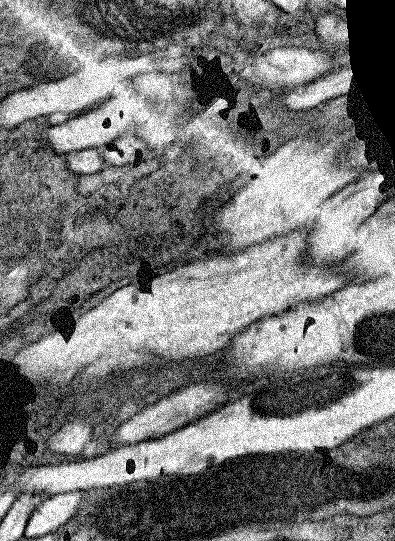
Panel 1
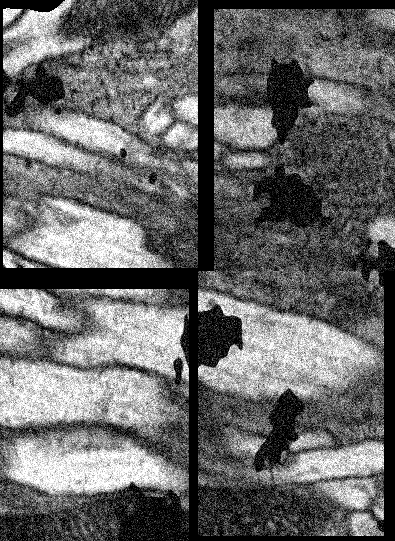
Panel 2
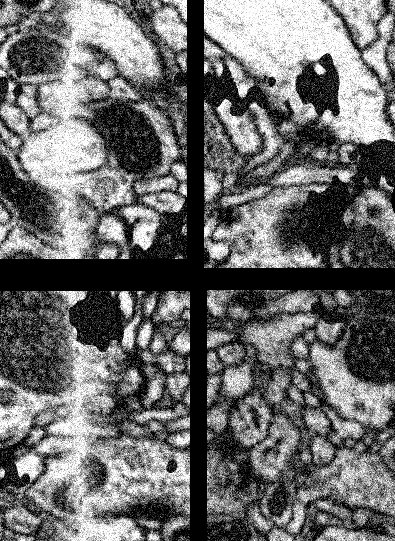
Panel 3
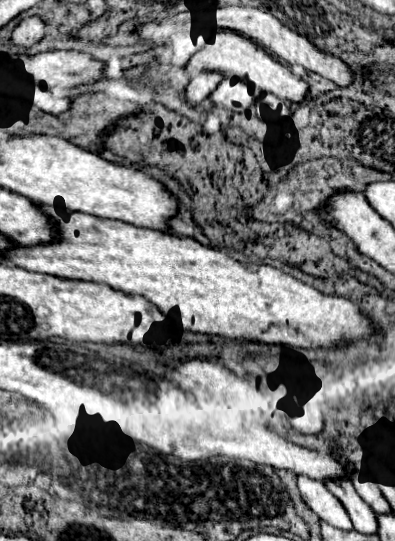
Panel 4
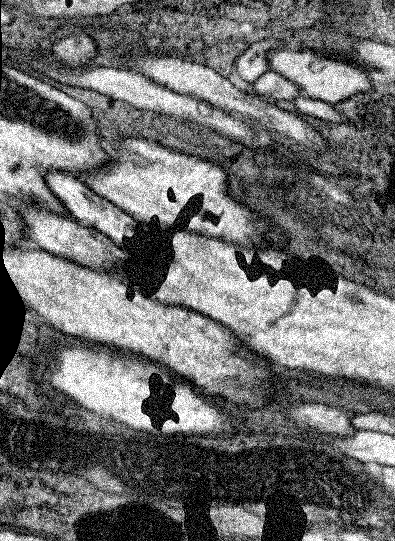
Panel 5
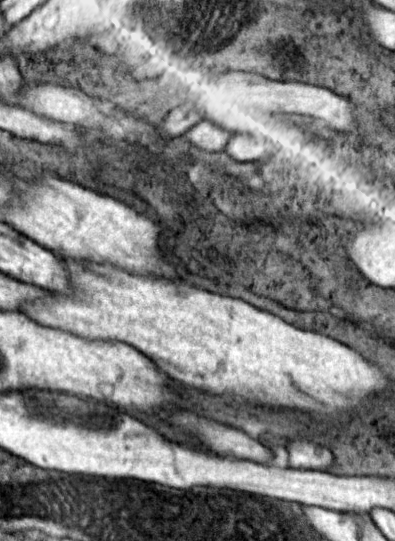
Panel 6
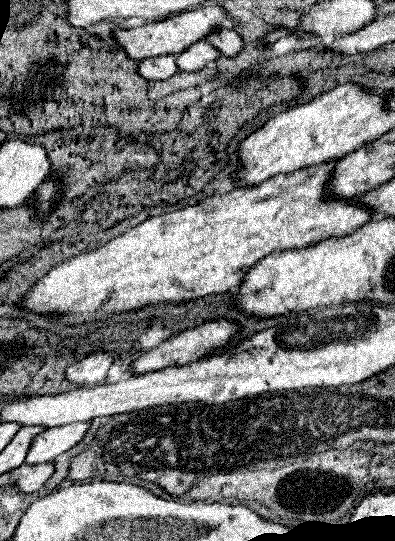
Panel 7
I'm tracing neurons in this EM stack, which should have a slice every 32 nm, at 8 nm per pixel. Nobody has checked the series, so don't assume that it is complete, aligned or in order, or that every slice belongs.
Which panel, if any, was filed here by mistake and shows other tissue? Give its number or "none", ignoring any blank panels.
3

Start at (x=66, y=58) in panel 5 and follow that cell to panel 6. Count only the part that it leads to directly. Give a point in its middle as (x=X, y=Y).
(x=4, y=77)

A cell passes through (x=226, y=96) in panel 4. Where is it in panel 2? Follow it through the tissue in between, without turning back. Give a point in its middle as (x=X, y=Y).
(x=180, y=137)

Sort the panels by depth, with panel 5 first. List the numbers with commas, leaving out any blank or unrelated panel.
5, 2, 6, 7, 1, 4

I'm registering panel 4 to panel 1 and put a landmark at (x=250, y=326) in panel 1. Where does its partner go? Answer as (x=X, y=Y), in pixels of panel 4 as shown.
(x=157, y=307)

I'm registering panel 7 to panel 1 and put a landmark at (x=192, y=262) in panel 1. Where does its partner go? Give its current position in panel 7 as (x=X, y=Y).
(x=219, y=191)

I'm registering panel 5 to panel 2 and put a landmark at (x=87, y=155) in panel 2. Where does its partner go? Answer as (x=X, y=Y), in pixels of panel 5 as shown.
(x=176, y=97)

